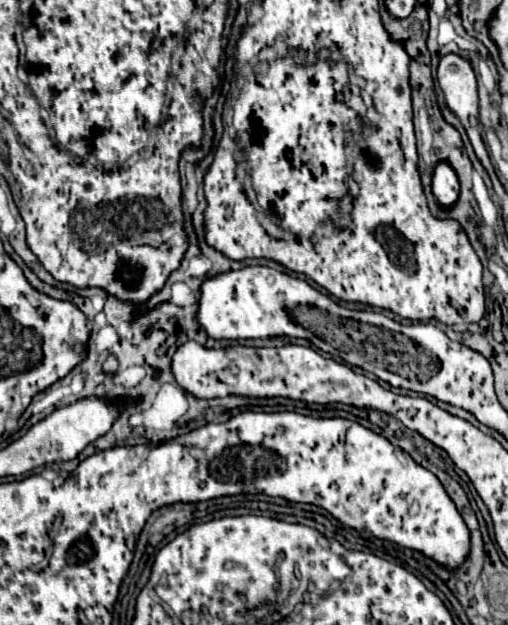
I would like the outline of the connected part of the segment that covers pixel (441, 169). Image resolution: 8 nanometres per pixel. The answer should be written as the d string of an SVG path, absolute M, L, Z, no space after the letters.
M438 163L432 177L432 191L442 209L450 209L458 201L458 177L448 163Z

